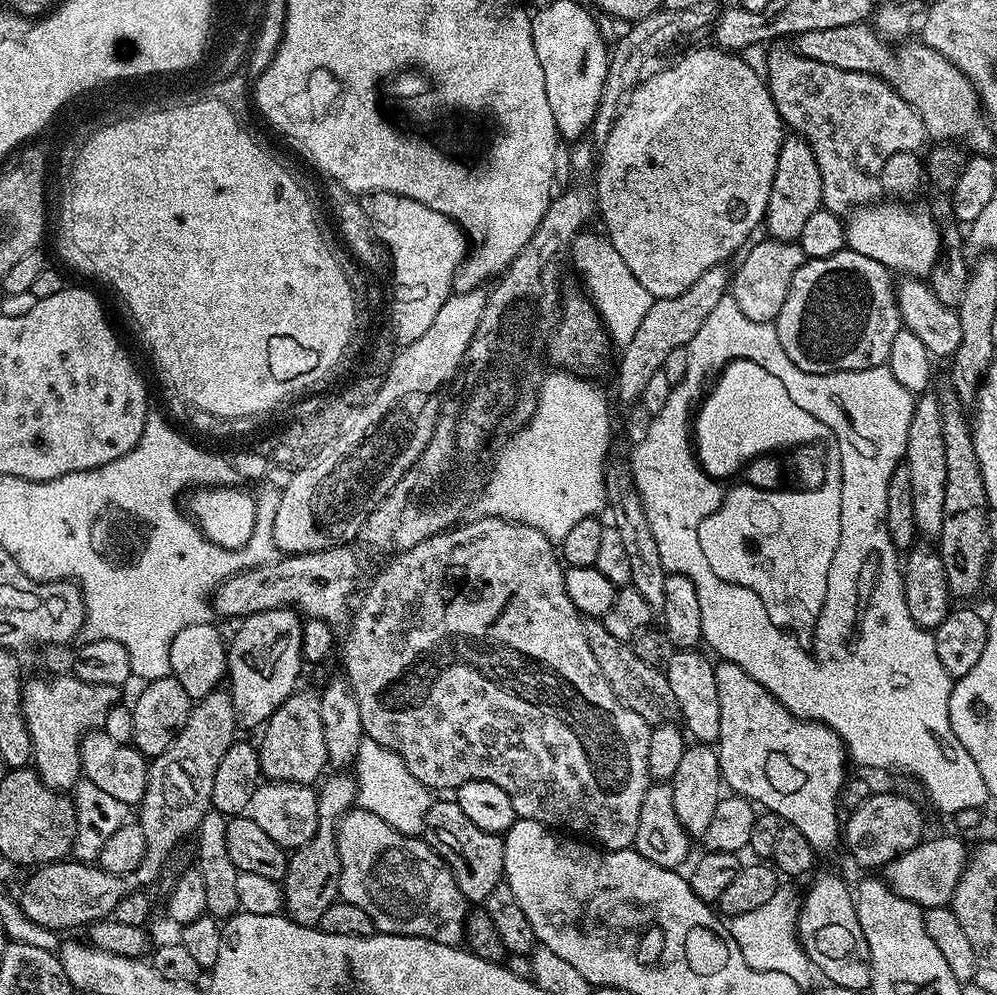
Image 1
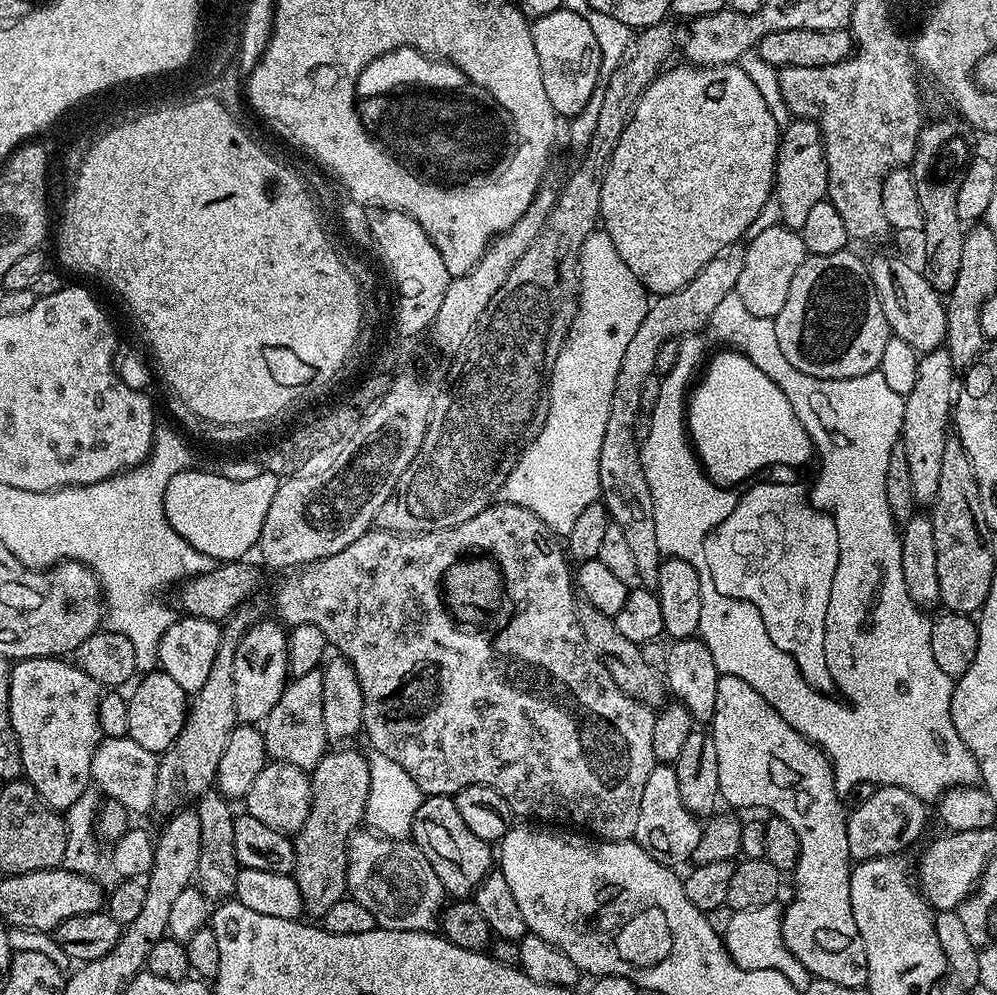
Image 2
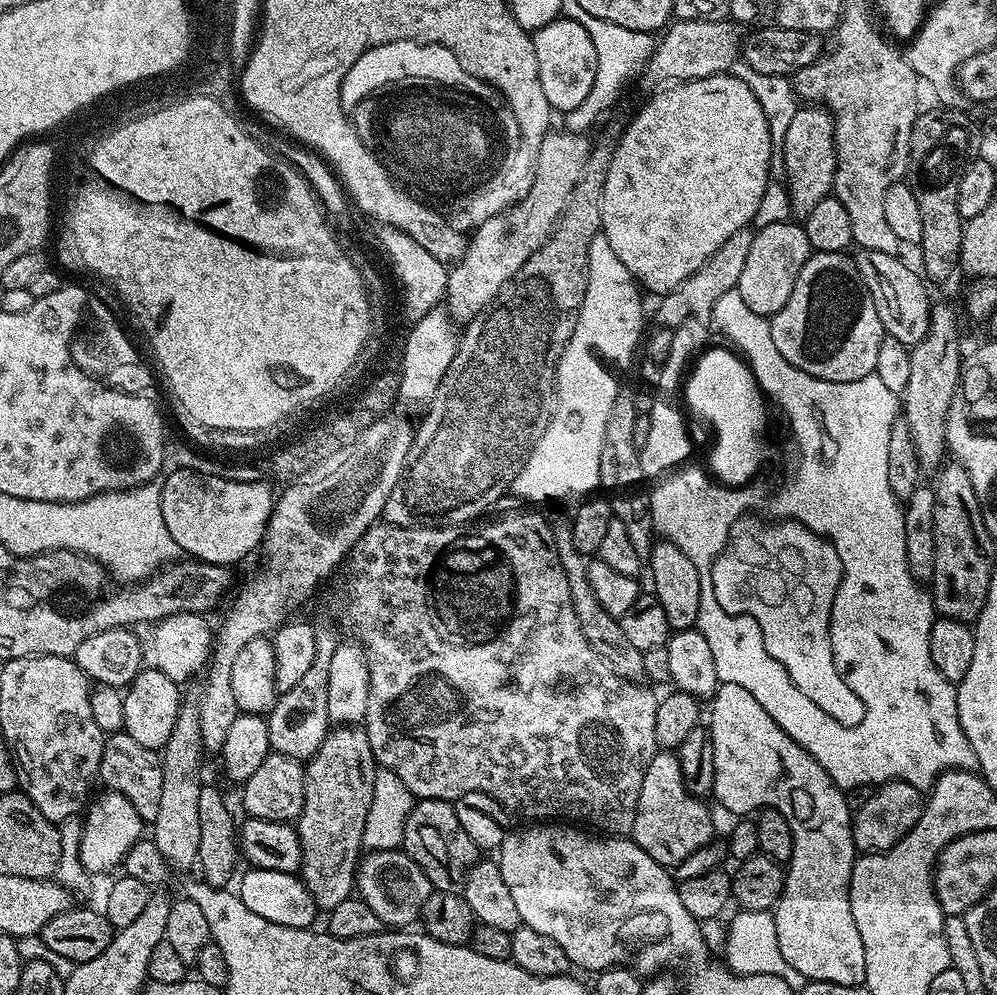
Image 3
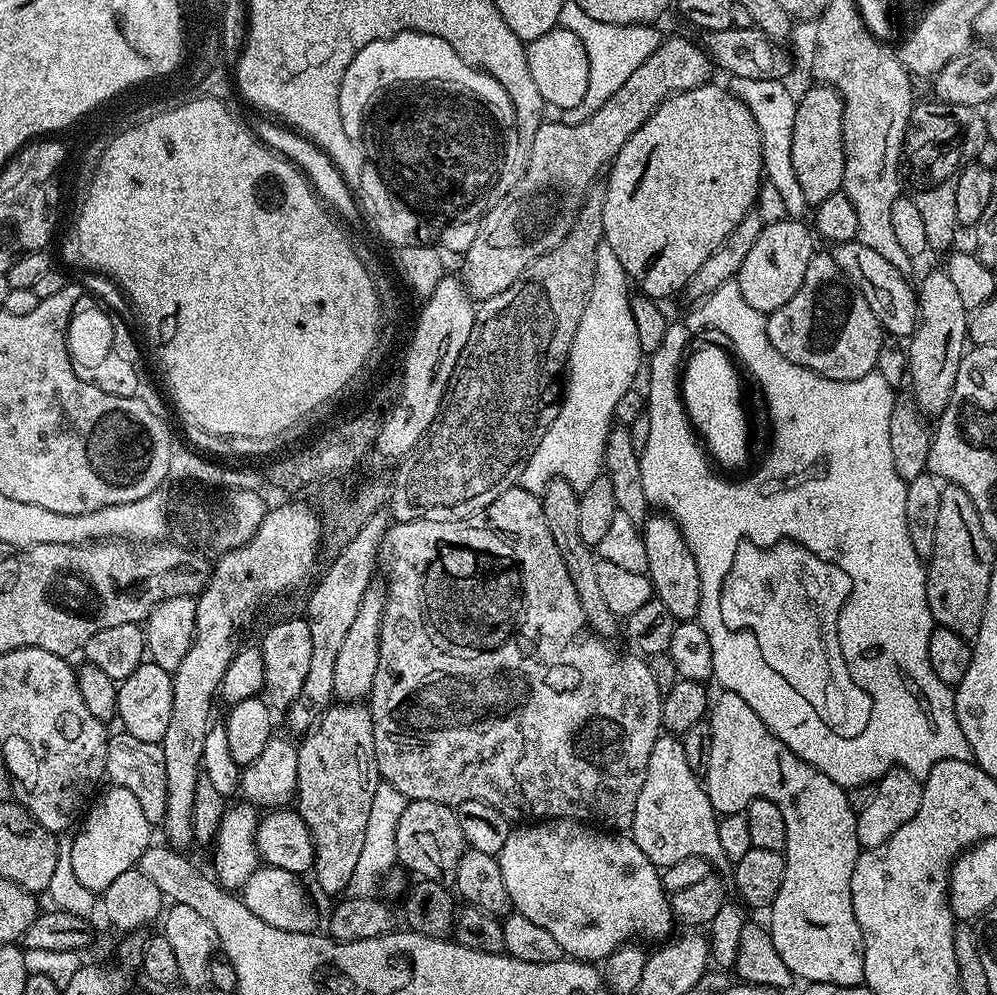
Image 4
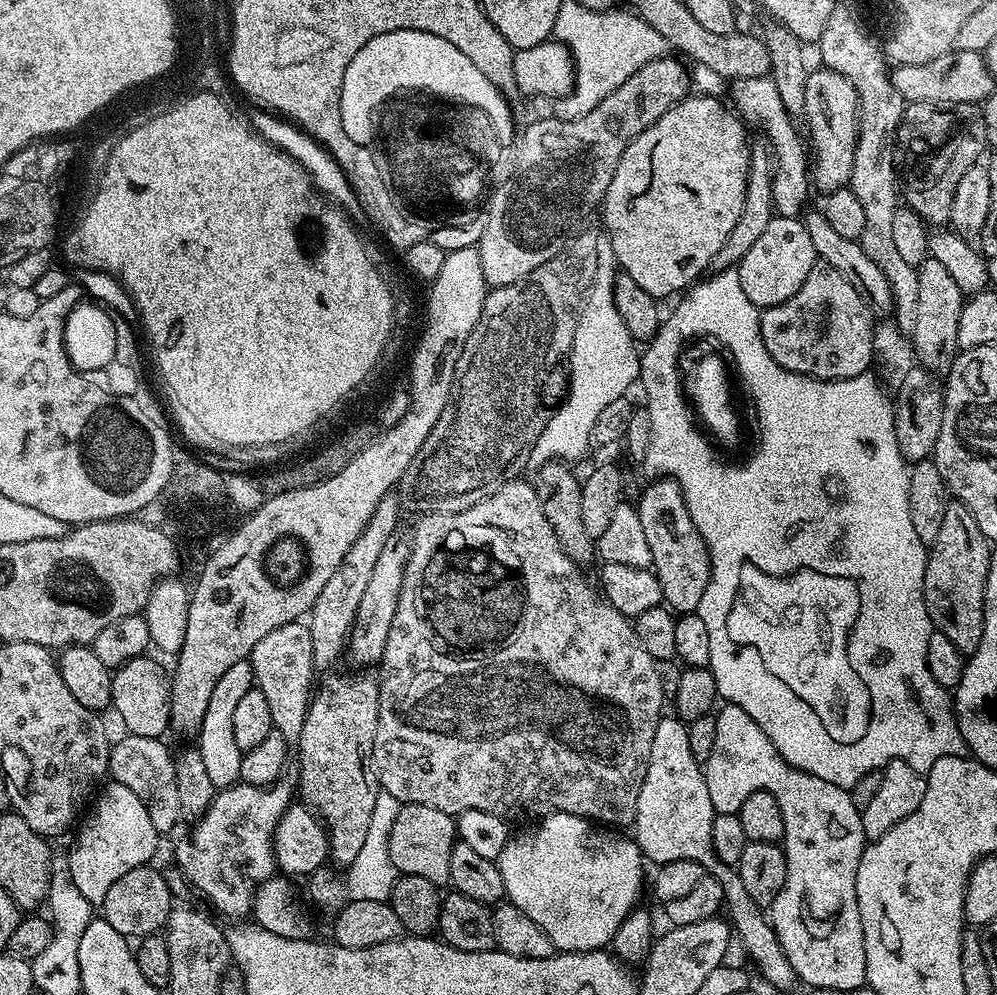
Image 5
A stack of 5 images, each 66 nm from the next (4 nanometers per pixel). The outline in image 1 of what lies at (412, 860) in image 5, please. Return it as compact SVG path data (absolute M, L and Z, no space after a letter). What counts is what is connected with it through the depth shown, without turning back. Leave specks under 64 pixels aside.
M448 798L448 800L433 799L424 819L424 832L449 857L452 855L454 859L464 863L464 868L458 866L452 868L454 878L458 882L458 890L462 890L462 894L473 905L483 905L490 890L494 890L494 886L498 886L504 880L503 835L478 830L478 826L474 826L474 822L470 822L470 818L466 818L466 814L462 814L462 806L458 806L455 799L452 798Z

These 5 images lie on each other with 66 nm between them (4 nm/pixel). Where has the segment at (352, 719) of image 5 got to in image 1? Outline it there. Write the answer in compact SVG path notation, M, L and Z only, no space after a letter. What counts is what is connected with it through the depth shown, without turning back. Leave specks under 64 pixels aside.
M340 770L331 776L323 777L319 785L316 801L318 802L318 830L310 842L295 849L289 855L288 869L282 881L283 911L289 920L296 924L319 925L322 914L330 910L340 895L340 859L336 841L336 825L356 804L356 777Z

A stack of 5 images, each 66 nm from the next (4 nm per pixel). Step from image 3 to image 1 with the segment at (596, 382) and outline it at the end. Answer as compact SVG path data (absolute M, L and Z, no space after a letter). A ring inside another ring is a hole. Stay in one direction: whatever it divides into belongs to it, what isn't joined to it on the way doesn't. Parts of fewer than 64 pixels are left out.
M582 230L572 239L570 260L571 263L572 260L576 263L578 271L584 272L583 287L604 321L613 345L623 346L630 342L630 338L634 338L638 325L642 318L646 318L646 310L650 310L654 297L646 290L646 286L642 286L642 282L638 282L638 278L634 278L630 266L622 262L622 254L614 250L607 235L599 231L588 231ZM552 370L545 375L540 385L540 404L532 420L511 437L495 457L488 483L474 504L480 516L517 520L519 524L542 530L548 540L559 542L566 538L566 534L570 534L577 522L582 522L582 518L590 518L605 511L604 470L610 460L608 447L612 444L608 400L598 385L576 375L580 374L572 370Z

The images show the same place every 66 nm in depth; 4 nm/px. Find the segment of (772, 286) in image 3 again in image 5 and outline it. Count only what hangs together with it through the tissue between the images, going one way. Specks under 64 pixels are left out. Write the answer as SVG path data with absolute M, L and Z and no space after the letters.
M773 215L766 231L740 259L738 271L742 290L746 290L746 298L750 298L756 308L763 310L778 306L798 294L802 282L806 282L806 274L810 274L817 262L814 242L810 242L810 234L806 231L803 219Z

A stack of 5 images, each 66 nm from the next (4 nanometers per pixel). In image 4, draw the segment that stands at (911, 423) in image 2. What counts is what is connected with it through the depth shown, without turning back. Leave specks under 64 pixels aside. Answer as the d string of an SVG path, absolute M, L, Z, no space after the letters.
M947 271L928 272L918 284L918 319L916 329L913 330L906 344L906 355L908 357L907 379L912 380L911 395L916 398L916 405L925 417L938 418L946 410L950 402L950 394L954 390L954 382L958 378L958 366L962 362L966 349L969 347L968 318L970 309L962 306L954 282L950 282Z

